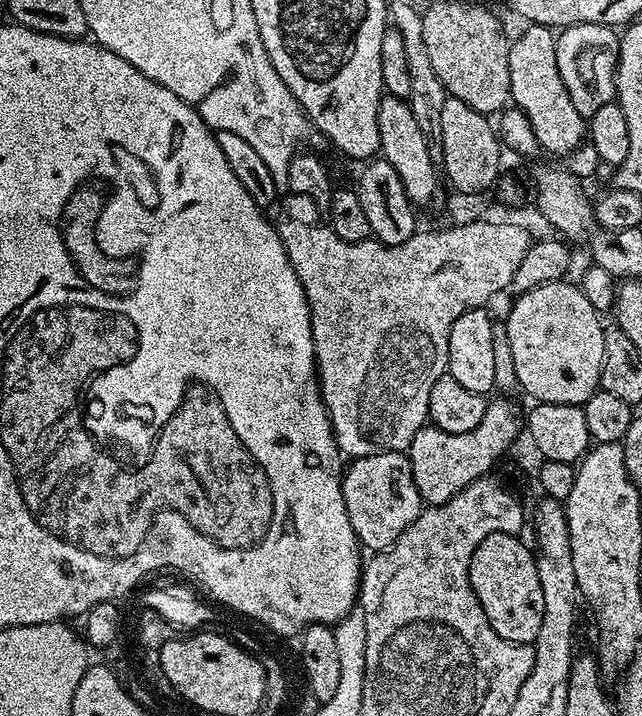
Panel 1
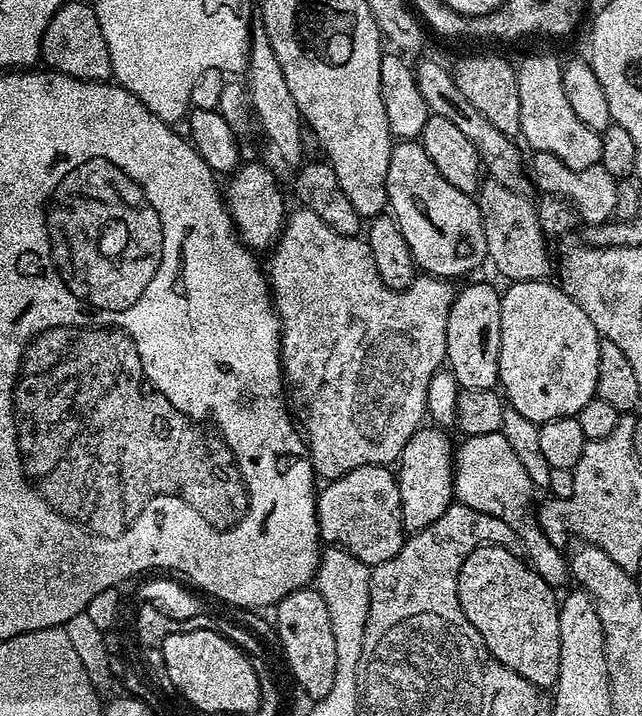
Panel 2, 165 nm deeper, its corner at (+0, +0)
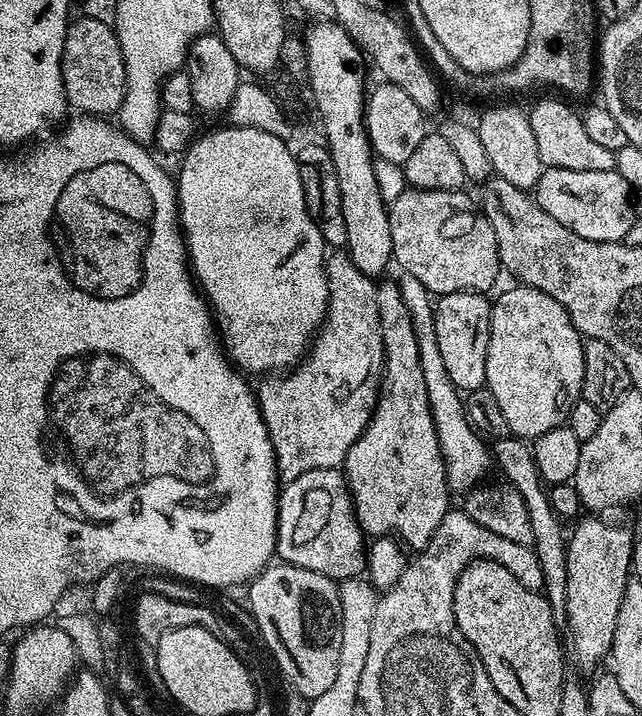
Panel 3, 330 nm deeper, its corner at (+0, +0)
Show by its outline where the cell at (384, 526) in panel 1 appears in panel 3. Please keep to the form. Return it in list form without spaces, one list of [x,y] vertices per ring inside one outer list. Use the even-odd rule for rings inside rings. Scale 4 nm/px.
[[[340,468],[306,470],[298,478],[287,481],[279,489],[278,522],[276,523],[276,556],[283,563],[328,576],[331,580],[351,580],[359,577],[366,568],[366,534],[356,521],[356,507],[348,493],[348,482]]]

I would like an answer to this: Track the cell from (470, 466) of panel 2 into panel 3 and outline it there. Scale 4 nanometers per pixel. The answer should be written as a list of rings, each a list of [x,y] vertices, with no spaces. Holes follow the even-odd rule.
[[[403,271],[400,276],[396,281],[402,292],[402,298],[405,299],[406,308],[410,310],[411,321],[414,323],[414,334],[419,348],[419,362],[422,365],[422,374],[430,399],[430,410],[434,416],[435,429],[438,431],[439,445],[442,447],[447,484],[453,493],[464,494],[485,477],[483,475],[488,468],[491,469],[491,449],[470,423],[462,394],[450,381],[442,354],[439,353],[435,305],[431,292],[409,272]]]

